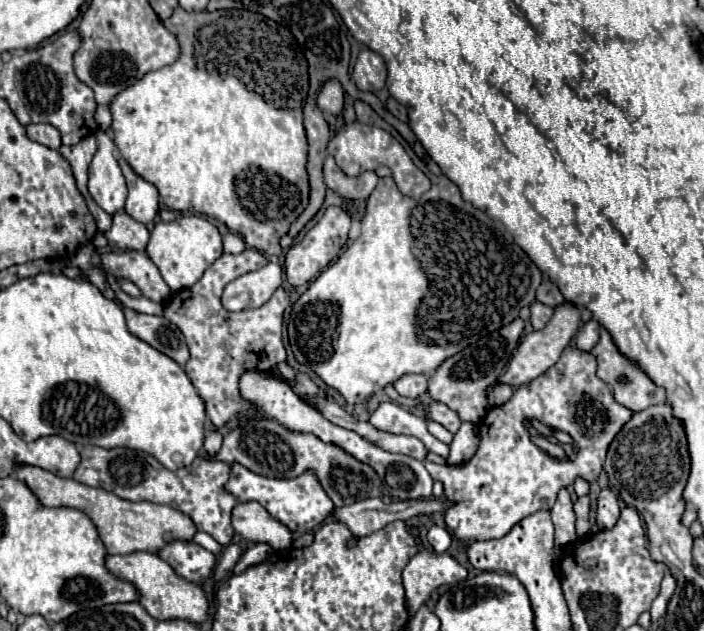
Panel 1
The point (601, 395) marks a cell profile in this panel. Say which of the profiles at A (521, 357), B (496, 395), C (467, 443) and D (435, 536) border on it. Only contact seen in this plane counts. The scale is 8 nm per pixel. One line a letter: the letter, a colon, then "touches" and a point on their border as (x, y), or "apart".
A: touches (546, 370)
B: touches (505, 401)
C: touches (474, 452)
D: touches (449, 531)

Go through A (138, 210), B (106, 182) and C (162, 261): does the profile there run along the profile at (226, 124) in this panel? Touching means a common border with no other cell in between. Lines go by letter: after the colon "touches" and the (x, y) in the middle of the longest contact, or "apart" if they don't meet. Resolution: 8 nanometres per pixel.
A: touches (141, 177)
B: touches (113, 140)
C: touches (201, 215)

